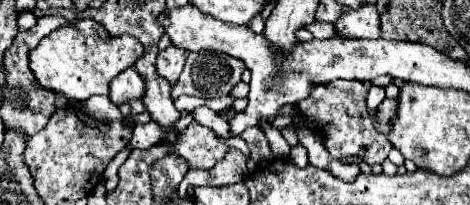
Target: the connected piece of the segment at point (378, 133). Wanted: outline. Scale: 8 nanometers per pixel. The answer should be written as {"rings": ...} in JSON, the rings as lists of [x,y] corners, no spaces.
{"rings":[[[332,81],[316,85],[312,89],[312,95],[298,105],[298,111],[302,115],[316,117],[314,125],[320,127],[320,133],[324,135],[324,145],[334,159],[358,155],[368,165],[374,165],[382,163],[392,149],[392,143],[388,143],[388,131],[392,127],[392,119],[396,117],[396,99],[384,99],[378,109],[378,117],[370,117],[366,109],[364,83]]]}

